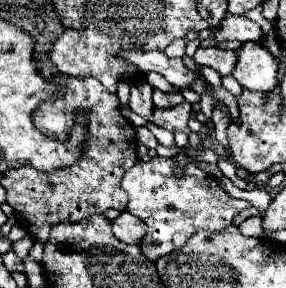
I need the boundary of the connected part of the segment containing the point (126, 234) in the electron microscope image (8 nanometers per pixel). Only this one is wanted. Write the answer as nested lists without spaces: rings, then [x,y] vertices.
[[[121,212],[115,220],[111,220],[113,226],[113,234],[115,238],[119,238],[125,244],[137,244],[139,238],[145,232],[145,224],[139,222],[133,214],[129,212]]]

